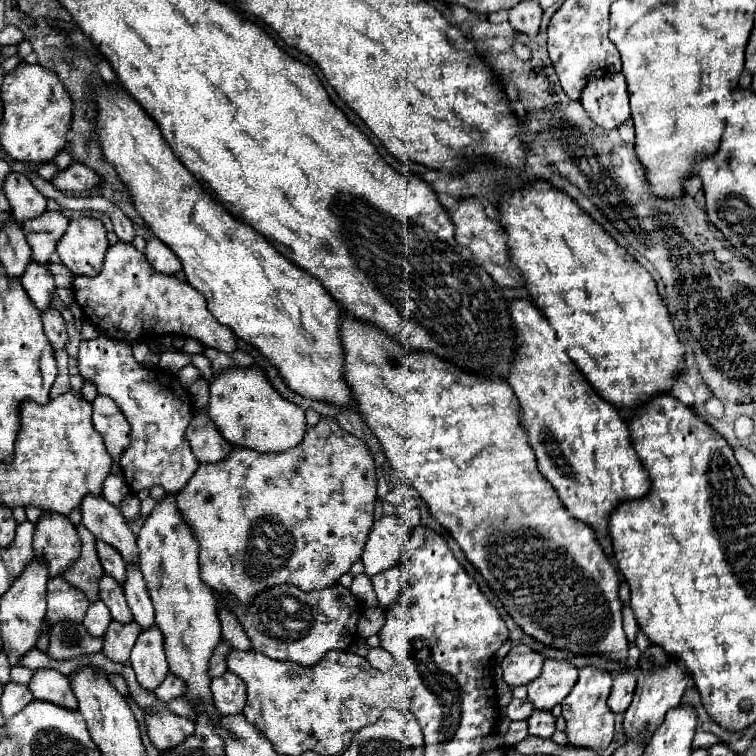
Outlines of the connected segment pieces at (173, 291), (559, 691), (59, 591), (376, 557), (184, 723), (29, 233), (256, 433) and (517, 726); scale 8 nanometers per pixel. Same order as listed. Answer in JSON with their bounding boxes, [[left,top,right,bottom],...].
[[73,242,237,352],[527,660,577,710],[47,576,89,624],[361,516,409,576],[143,710,195,750],[23,210,69,264],[191,353,307,452],[503,722,527,746]]

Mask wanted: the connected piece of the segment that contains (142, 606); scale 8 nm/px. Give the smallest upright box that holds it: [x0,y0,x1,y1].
[123,564,155,628]

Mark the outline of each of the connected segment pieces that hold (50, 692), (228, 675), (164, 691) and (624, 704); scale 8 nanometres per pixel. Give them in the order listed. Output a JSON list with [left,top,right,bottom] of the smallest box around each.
[[29,668,77,708],[211,670,247,714],[155,674,187,702],[609,670,635,712]]

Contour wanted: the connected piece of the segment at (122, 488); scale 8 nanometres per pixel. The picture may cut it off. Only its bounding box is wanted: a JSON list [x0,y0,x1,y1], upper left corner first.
[103,474,131,506]

